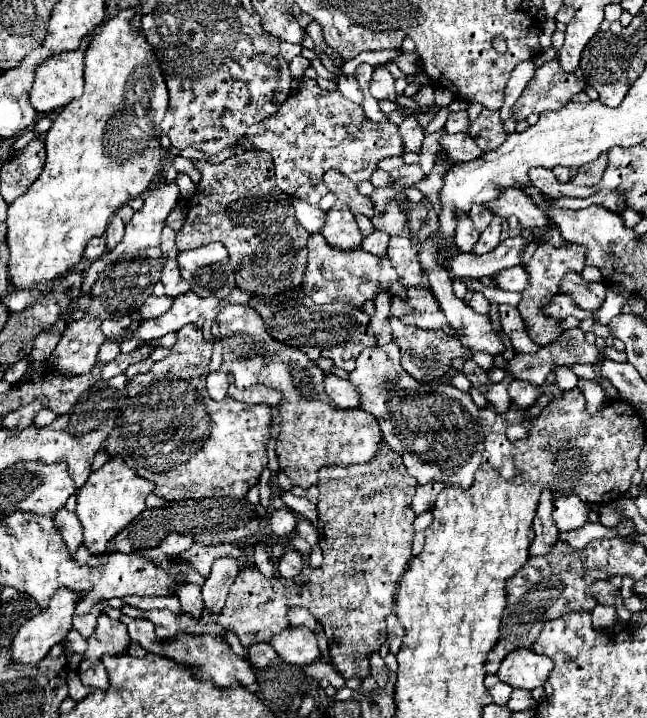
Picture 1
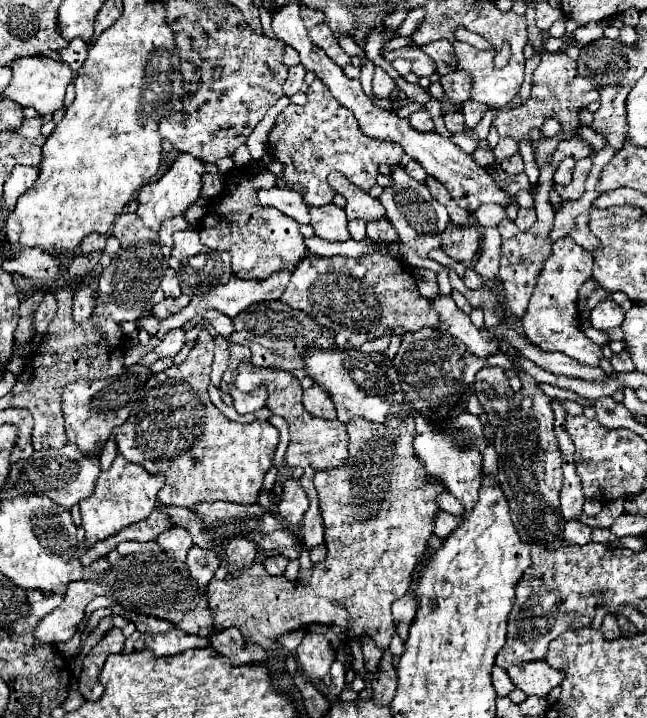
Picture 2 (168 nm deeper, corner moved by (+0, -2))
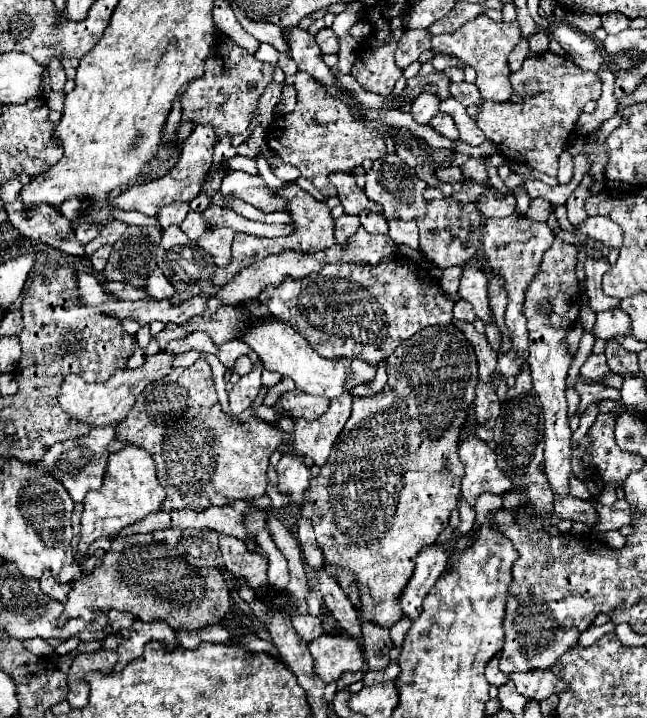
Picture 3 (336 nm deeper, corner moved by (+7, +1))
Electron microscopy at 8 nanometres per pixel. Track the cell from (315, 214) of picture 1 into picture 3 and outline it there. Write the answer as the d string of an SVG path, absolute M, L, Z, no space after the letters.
M231 171L229 175L225 175L221 181L221 191L223 195L233 193L235 197L251 203L257 209L263 209L265 213L287 209L287 201L273 193L261 177L249 175L245 171Z

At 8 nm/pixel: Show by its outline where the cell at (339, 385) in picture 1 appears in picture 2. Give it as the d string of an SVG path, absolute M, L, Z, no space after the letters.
M312 386L312 388L304 390L302 404L304 404L306 412L310 412L312 416L326 418L326 420L336 418L336 408L334 408L330 396L326 396L326 392L320 386Z

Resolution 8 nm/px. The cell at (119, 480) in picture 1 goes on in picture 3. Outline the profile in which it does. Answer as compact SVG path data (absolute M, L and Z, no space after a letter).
M127 445L119 453L109 455L107 471L103 477L103 487L99 491L91 491L83 499L83 515L81 515L81 539L79 539L79 555L87 553L87 547L99 537L111 537L119 533L123 527L141 521L145 515L159 511L161 501L165 497L165 487L157 481L155 461L141 447Z

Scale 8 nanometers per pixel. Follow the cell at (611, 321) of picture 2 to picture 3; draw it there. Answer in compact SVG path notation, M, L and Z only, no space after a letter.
M613 307L597 313L597 321L593 327L597 339L607 341L613 335L627 335L629 331L631 331L631 319L627 317L627 313L623 313L623 309Z

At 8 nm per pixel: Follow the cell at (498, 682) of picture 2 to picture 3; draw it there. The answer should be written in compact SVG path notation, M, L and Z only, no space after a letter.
M493 657L489 663L487 663L487 681L495 687L501 687L503 683L509 681L509 677L499 669L499 661L497 657Z

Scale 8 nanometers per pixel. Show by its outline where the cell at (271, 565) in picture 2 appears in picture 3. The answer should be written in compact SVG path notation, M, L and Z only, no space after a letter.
M220 535L219 545L229 573L235 573L235 577L245 577L253 589L267 585L267 557L247 551L243 541L229 535Z

